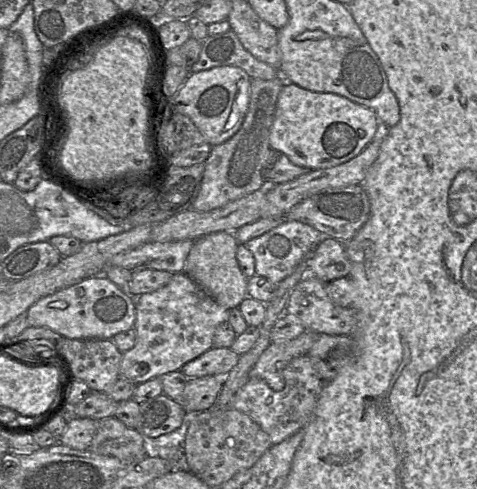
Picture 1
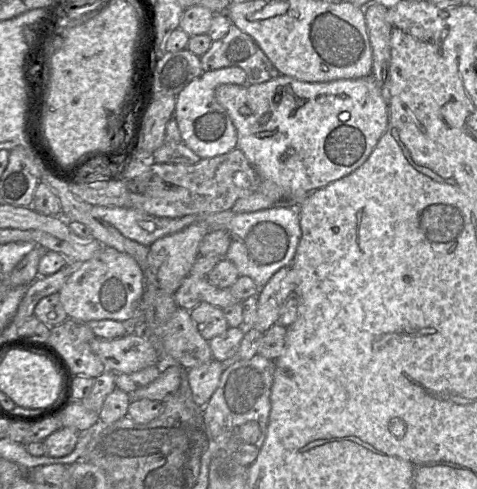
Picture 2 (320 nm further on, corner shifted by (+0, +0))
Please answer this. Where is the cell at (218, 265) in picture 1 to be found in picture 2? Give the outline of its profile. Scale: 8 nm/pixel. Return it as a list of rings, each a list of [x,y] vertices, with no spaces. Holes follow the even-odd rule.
[[[280,74],[277,78],[255,85],[219,85],[215,89],[215,99],[226,110],[237,131],[237,148],[243,152],[248,161],[262,177],[260,192],[239,199],[231,208],[231,211],[234,213],[256,212],[274,206],[299,206],[313,191],[324,188],[330,183],[344,178],[360,168],[367,161],[378,141],[386,132],[389,123],[388,105],[384,101],[381,91],[372,75],[354,80],[344,79],[323,83],[309,83]]]

